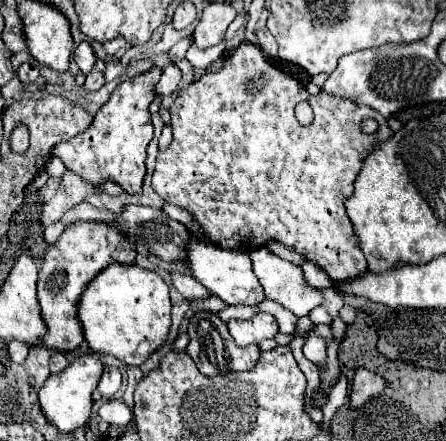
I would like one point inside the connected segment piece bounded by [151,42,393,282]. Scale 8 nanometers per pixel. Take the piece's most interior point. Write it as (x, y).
(240, 162)

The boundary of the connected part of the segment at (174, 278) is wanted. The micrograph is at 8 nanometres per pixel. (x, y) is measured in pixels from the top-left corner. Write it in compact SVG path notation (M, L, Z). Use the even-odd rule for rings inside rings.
M171 272L171 282L187 300L201 300L201 296L207 296L207 294L203 294L203 292L207 292L207 288L187 274Z

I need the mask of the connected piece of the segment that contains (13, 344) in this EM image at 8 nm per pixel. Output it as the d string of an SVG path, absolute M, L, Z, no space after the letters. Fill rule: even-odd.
M11 340L9 342L9 356L13 362L21 364L27 358L27 344L21 340Z

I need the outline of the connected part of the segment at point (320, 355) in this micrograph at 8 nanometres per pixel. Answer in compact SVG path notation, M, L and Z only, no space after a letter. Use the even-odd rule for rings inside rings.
M317 334L311 335L303 345L303 354L311 362L323 362L327 356L326 340Z

